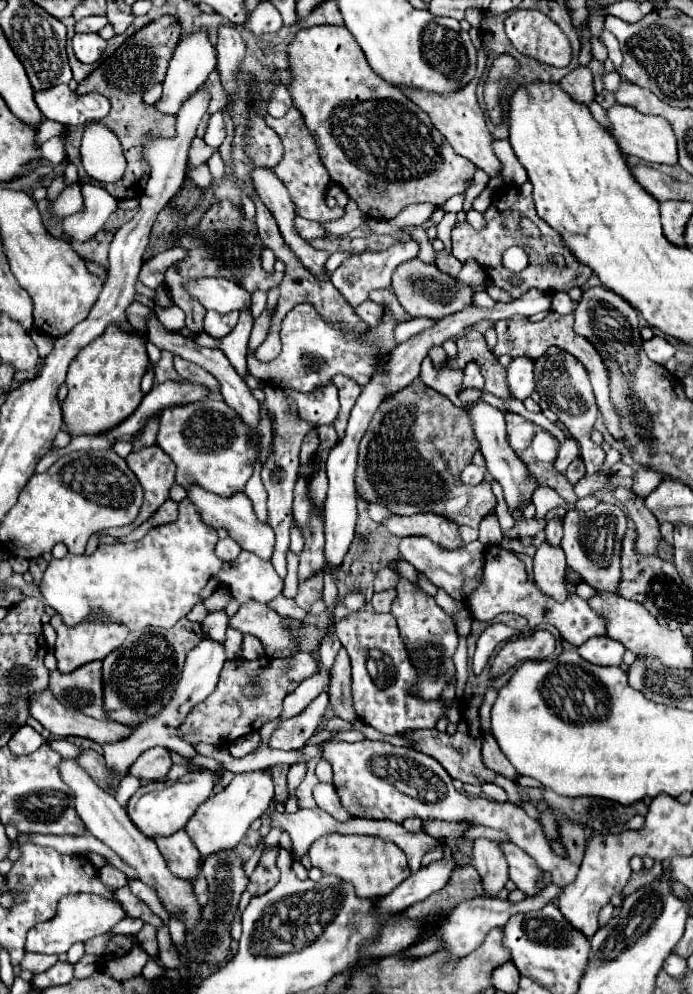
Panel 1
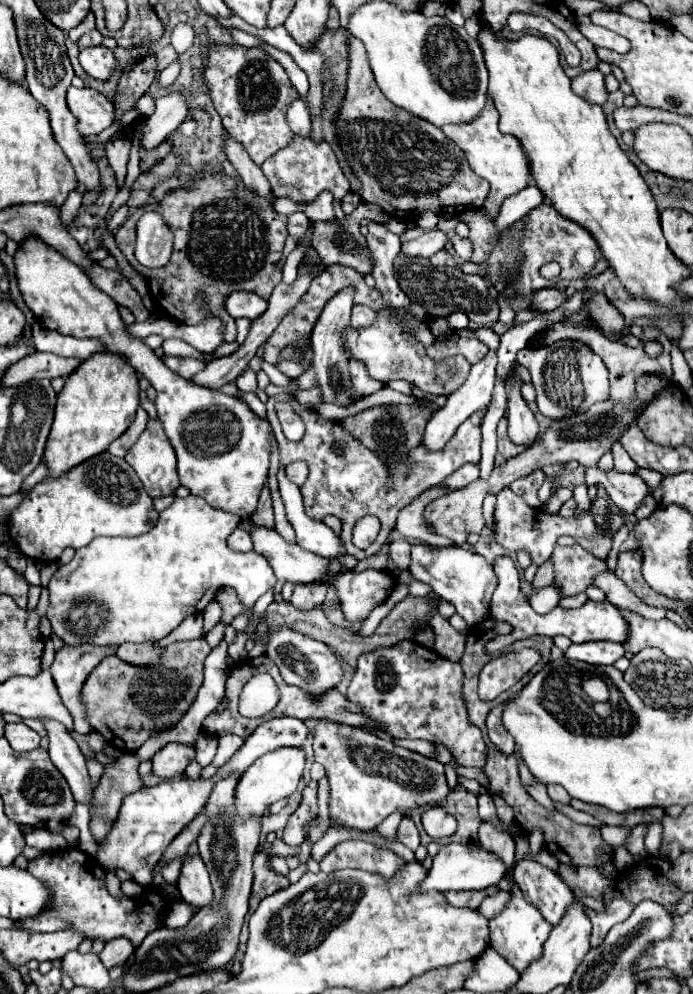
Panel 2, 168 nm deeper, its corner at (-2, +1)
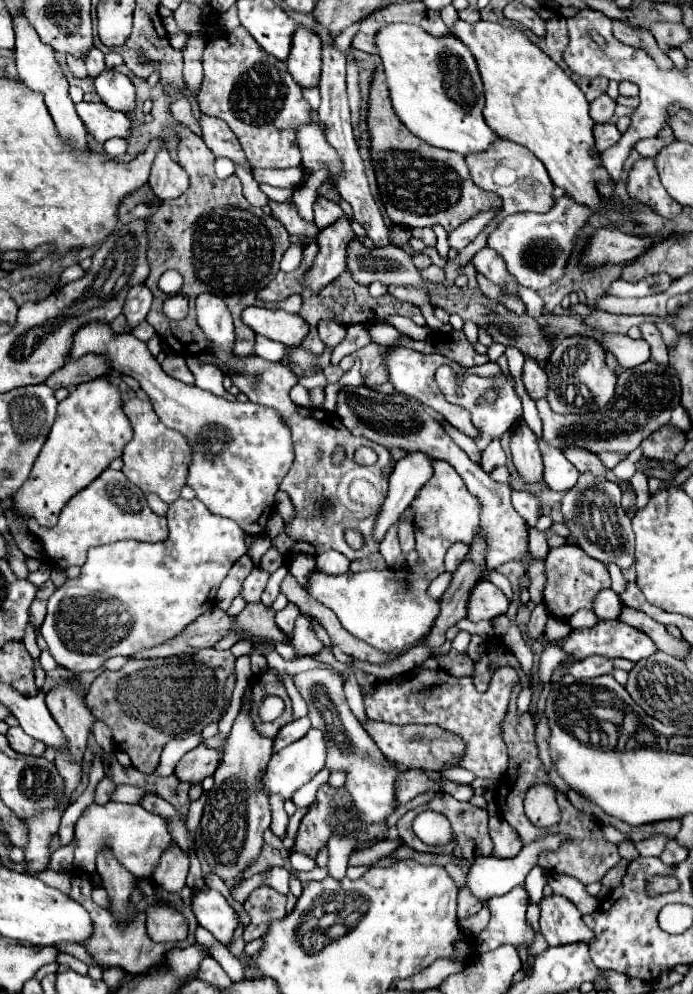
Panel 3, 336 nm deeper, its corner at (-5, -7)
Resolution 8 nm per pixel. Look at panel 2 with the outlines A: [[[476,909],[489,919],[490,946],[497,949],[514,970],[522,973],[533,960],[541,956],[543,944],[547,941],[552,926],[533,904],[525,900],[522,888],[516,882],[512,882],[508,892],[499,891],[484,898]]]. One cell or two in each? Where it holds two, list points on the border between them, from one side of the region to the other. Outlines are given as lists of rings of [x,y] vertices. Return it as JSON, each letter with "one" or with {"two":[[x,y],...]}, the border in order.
{"A":{"two":[[508,892],[508,900],[504,906],[489,919]]}}

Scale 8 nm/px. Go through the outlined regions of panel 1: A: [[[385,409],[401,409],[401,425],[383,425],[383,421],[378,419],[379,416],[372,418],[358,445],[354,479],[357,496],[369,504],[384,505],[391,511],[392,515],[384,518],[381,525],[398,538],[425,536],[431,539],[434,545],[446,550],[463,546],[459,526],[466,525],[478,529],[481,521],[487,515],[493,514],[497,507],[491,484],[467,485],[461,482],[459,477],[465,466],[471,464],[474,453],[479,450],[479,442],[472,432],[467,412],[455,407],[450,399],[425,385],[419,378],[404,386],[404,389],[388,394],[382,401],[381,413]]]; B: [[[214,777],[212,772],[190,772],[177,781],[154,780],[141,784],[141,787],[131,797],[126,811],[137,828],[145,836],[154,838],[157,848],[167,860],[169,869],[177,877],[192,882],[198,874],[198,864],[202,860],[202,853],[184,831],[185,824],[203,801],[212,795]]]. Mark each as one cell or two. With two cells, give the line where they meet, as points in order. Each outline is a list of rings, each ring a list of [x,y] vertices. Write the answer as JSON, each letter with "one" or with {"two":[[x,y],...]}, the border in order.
{"A":{"two":[[392,514],[409,515],[419,512],[433,512],[447,518],[458,526]]},"B":{"two":[[183,829],[175,830],[164,836],[157,835],[154,838]]}}

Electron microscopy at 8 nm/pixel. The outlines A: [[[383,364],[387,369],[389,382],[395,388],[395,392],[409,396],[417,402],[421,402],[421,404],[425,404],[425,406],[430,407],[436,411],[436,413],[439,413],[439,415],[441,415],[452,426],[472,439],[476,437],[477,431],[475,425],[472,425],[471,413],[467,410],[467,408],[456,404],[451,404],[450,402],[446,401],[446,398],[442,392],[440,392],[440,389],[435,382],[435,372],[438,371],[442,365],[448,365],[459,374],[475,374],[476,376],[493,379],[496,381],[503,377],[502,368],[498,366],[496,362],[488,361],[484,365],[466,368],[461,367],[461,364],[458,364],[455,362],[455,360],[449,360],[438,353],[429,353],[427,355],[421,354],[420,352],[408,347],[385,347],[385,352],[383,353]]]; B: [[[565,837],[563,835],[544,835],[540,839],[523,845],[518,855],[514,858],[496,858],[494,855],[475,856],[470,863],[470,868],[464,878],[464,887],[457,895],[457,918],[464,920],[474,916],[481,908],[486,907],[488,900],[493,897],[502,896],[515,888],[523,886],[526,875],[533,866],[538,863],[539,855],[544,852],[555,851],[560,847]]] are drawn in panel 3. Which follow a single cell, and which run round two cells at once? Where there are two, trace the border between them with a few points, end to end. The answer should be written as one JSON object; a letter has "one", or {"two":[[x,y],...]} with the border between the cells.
{"A":"one","B":{"two":[[463,888],[465,887],[485,904]]}}

